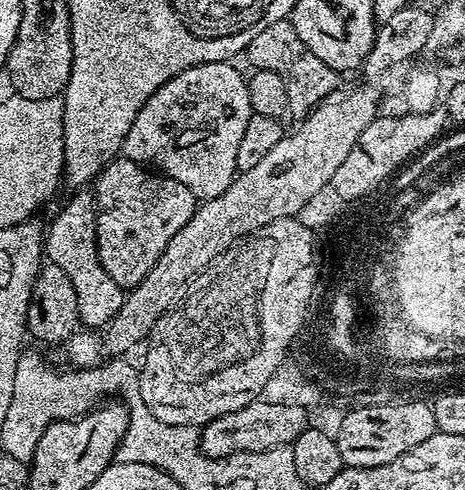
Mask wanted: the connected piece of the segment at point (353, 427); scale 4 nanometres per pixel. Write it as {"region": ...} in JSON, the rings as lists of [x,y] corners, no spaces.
{"region":[[[426,402],[413,404],[388,404],[381,408],[357,408],[342,415],[339,431],[333,437],[337,444],[337,452],[341,452],[344,467],[377,468],[381,464],[389,464],[389,460],[397,460],[397,456],[409,452],[409,448],[417,448],[429,436],[437,433],[433,412]]]}

